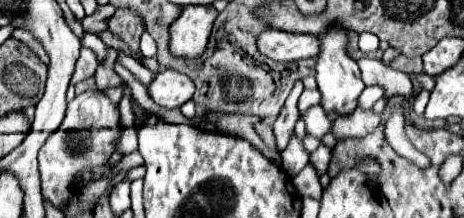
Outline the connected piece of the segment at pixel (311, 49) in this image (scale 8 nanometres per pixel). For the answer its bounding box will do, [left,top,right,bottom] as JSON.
[256,30,320,62]

